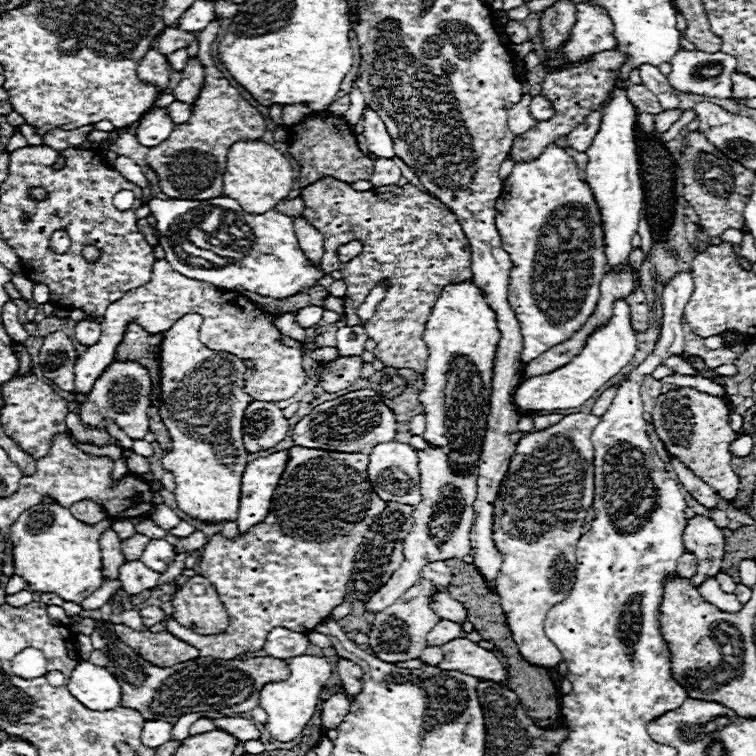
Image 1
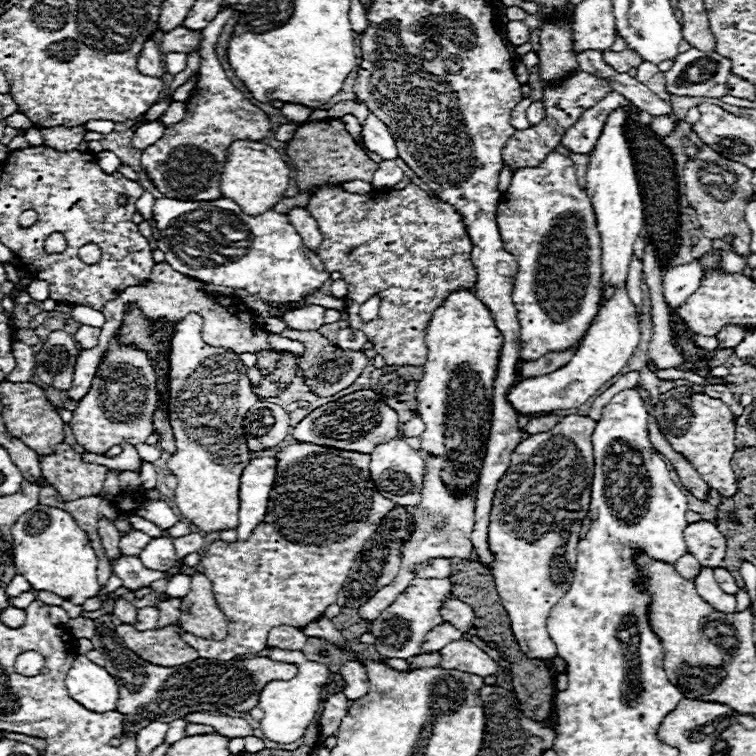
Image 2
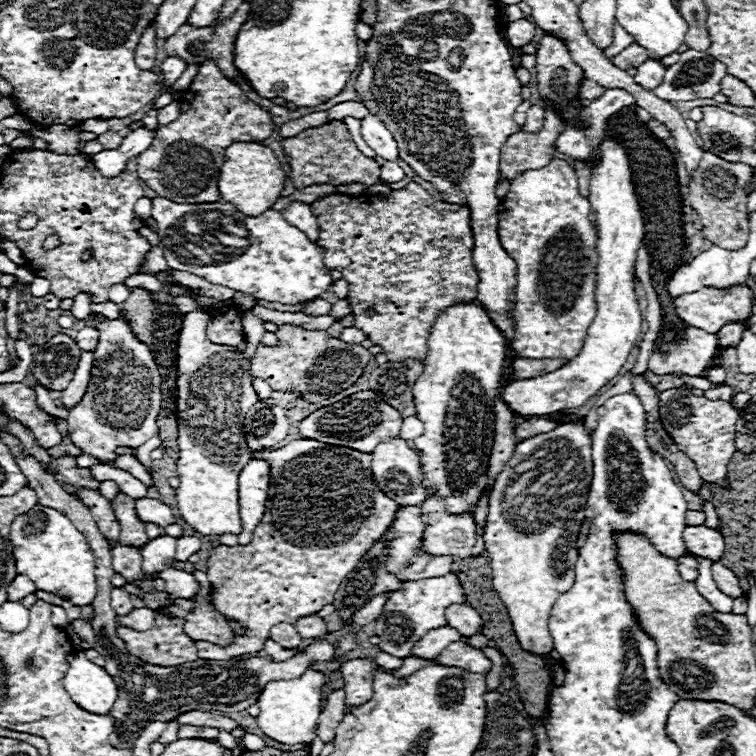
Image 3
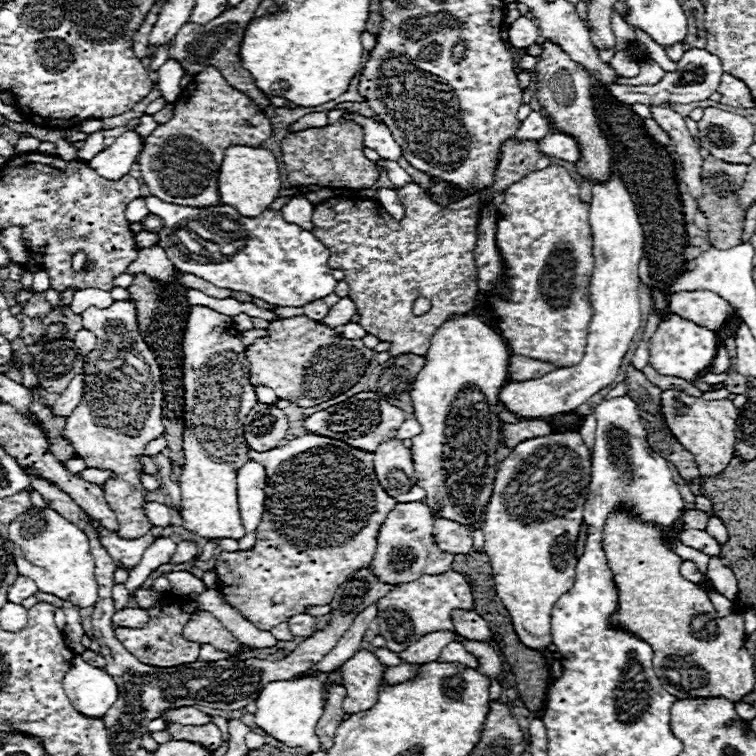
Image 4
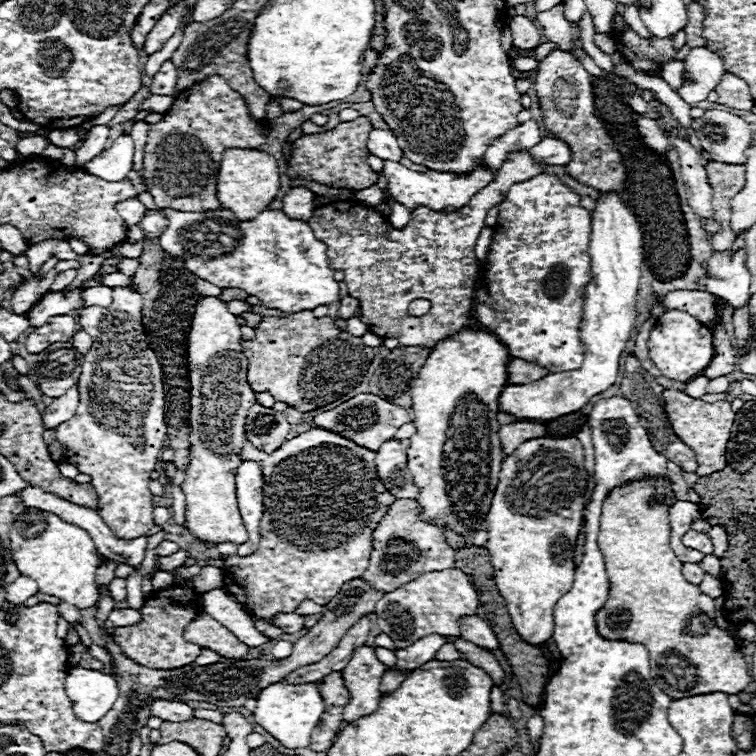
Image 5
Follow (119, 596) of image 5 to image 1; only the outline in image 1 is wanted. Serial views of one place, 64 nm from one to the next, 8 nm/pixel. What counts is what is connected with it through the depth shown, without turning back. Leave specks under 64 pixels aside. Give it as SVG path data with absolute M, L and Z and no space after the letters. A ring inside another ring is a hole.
M120 610L120 620L122 620L124 624L128 624L130 628L146 630L146 628L142 626L142 618L140 618L140 614L138 614L136 610Z

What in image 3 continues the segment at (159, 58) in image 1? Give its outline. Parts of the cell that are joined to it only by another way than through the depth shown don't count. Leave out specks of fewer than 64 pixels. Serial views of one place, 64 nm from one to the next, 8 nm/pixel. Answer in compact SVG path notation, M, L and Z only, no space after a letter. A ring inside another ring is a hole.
M148 24L148 28L140 36L140 44L136 46L136 64L140 64L140 68L154 70L154 62L156 62L154 42L156 38L152 38L152 24Z

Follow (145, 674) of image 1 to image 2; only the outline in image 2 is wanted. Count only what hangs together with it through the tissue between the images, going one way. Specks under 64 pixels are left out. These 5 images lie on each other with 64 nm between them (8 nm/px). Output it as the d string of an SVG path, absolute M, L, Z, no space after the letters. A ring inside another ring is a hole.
M104 614L94 620L96 634L92 638L94 650L106 656L106 670L112 674L120 688L120 700L116 710L124 716L124 732L138 734L148 722L164 720L172 722L192 712L220 712L232 716L234 712L248 712L258 704L258 694L264 684L272 680L290 680L296 676L296 664L274 662L270 658L250 658L250 660L208 660L198 658L180 666L156 666L148 664L116 636L114 620Z

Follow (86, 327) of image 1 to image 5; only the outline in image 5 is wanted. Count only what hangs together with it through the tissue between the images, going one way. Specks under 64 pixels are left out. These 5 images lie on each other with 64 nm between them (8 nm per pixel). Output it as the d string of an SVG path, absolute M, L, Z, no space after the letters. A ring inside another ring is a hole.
M84 330L76 332L76 336L72 338L72 342L74 342L74 346L78 348L78 352L80 352L80 354L86 354L86 352L90 350L90 346L92 346L92 338L90 338Z

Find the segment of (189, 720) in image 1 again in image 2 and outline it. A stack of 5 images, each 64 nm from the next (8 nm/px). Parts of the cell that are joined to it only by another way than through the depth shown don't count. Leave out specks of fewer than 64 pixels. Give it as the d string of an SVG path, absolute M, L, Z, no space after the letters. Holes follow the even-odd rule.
M182 718L176 720L176 722L170 722L170 728L168 728L168 732L166 732L164 742L166 742L166 744L172 744L172 742L180 740L180 738L184 736L184 728L186 728L186 724L188 724L188 722L184 722Z

